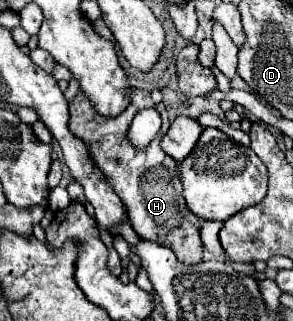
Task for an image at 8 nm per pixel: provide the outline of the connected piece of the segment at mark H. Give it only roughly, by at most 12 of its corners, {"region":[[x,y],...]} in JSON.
{"region":[[128,87],[116,119],[78,93],[68,127],[122,199],[142,239],[202,261],[200,219],[184,207],[178,163],[126,141],[150,91]]}

